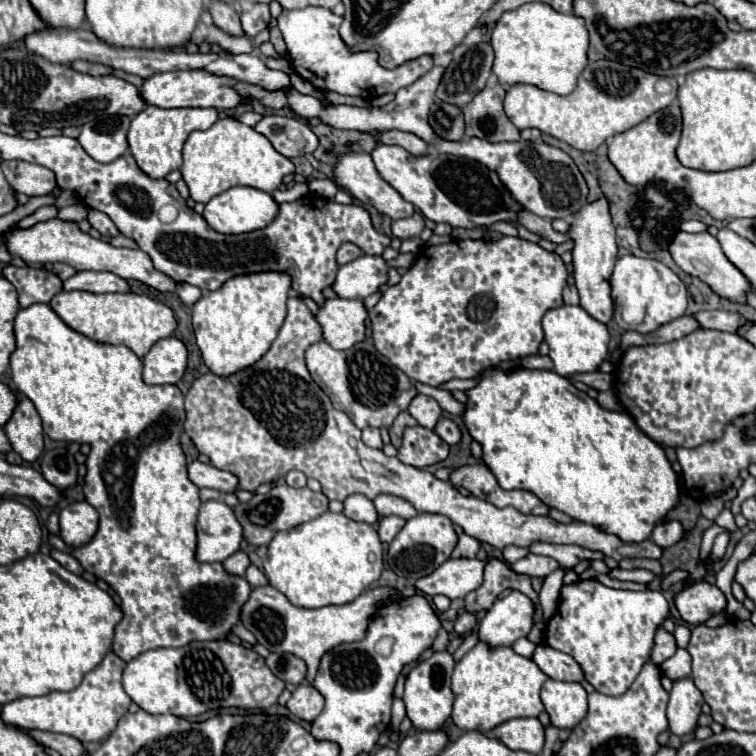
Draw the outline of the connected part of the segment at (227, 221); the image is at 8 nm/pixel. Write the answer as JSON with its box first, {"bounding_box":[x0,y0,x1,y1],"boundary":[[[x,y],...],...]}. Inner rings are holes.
{"bounding_box":[202,187,278,235],"boundary":[[[230,187],[228,191],[212,197],[204,205],[202,217],[214,231],[224,235],[238,235],[238,233],[248,233],[266,227],[276,213],[278,213],[278,203],[272,199],[270,193],[252,187]]]}

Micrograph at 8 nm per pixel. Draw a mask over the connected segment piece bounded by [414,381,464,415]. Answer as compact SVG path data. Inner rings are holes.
M414 381L414 387L418 389L418 393L424 393L424 395L434 397L444 411L448 411L448 413L452 413L452 415L462 415L462 413L464 413L464 405L458 403L458 401L452 397L450 391L442 391L442 389L438 389L438 387L430 387L430 385L420 383L420 381Z

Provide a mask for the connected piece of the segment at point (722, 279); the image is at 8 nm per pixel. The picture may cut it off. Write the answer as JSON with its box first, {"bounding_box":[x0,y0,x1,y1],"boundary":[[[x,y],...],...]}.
{"bounding_box":[668,231,752,301],"boundary":[[[676,231],[674,239],[668,245],[668,251],[672,255],[672,259],[676,261],[678,267],[682,267],[682,271],[686,271],[688,275],[694,275],[698,279],[702,279],[704,283],[708,283],[718,295],[732,299],[732,301],[746,301],[746,293],[752,291],[750,283],[746,283],[746,277],[726,259],[726,255],[722,255],[720,243],[716,237],[712,237],[708,231],[702,233],[686,233],[686,231]]]}

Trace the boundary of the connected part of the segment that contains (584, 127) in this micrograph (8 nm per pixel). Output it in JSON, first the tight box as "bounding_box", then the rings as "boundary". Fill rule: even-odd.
{"bounding_box":[504,61,678,151],"boundary":[[[590,61],[582,75],[578,77],[578,85],[570,95],[556,95],[534,85],[516,83],[506,89],[504,111],[508,119],[518,127],[536,127],[542,133],[548,133],[580,151],[598,149],[608,137],[628,131],[630,127],[642,123],[652,113],[668,107],[676,101],[678,83],[674,77],[660,77],[646,73],[636,67],[626,67],[620,63]],[[666,81],[668,91],[660,91],[658,83]]]}

